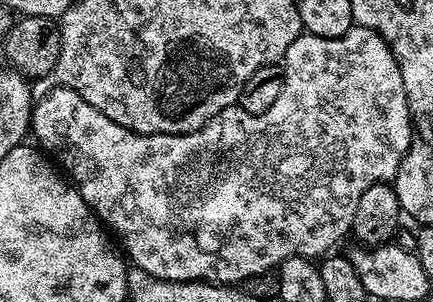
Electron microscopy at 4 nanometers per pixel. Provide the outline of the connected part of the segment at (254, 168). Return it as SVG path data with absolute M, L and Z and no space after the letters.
M353 24L347 32L343 32L343 36L334 38L303 32L293 41L291 48L287 48L283 59L283 73L285 75L283 92L279 92L279 100L275 100L275 104L271 104L267 112L248 114L238 105L229 106L223 112L219 112L219 116L203 124L203 128L186 134L136 134L123 128L123 124L115 124L115 120L107 120L107 116L103 116L99 108L91 108L91 104L87 104L87 100L83 100L79 92L57 84L54 85L54 90L49 90L42 98L40 95L36 99L31 134L32 137L37 137L36 145L68 175L72 185L76 186L83 196L85 203L116 235L119 242L121 237L120 245L128 261L136 269L151 278L168 282L244 284L251 276L270 273L288 258L317 260L328 255L336 247L333 245L344 234L350 233L359 196L363 196L363 192L367 192L367 188L371 188L376 182L392 183L394 176L399 172L399 164L403 156L415 141L415 127L413 119L409 116L407 98L403 92L403 76L399 76L399 64L391 48L383 40L383 36L379 36L371 28Z

